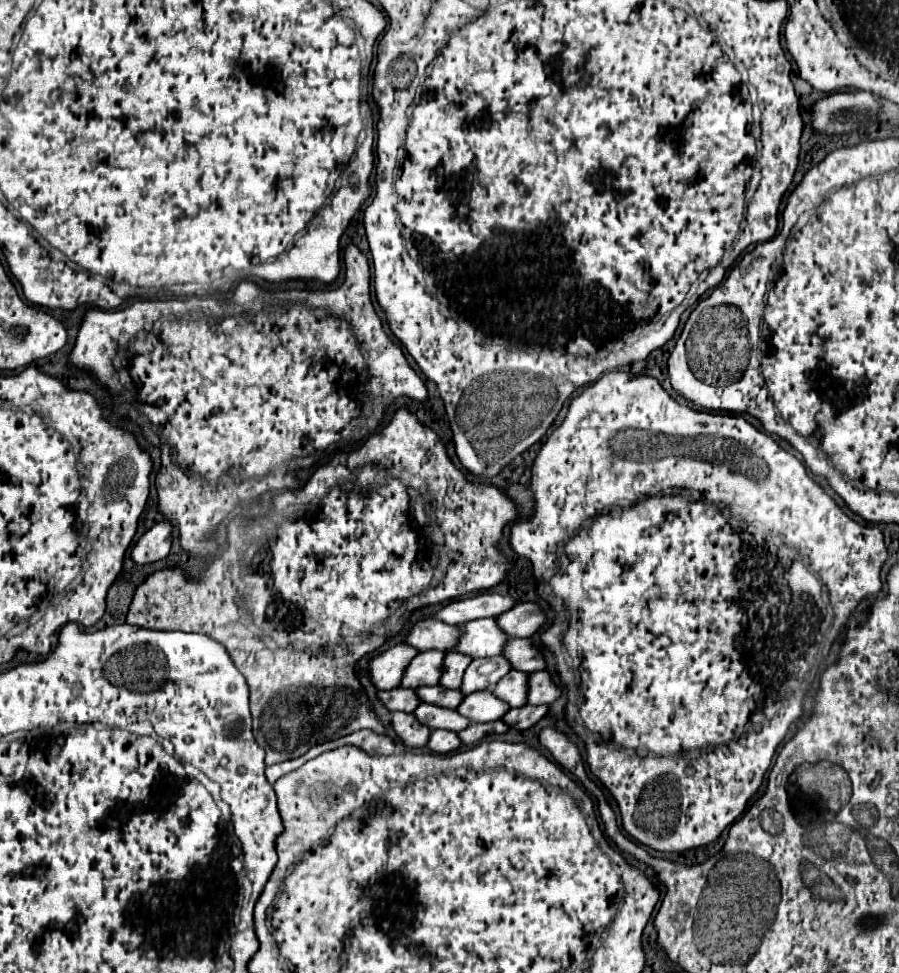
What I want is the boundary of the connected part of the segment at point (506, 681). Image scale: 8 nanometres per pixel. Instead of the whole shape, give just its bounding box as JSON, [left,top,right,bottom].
[492,670,528,708]

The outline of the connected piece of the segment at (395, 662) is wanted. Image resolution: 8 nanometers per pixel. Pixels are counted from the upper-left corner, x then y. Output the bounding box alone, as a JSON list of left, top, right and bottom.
[370,644,420,690]

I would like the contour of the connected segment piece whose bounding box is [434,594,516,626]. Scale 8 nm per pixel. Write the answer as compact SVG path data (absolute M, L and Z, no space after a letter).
M478 594L474 598L464 598L456 600L442 610L434 614L436 620L448 622L448 624L458 624L462 626L464 622L478 620L478 618L488 618L488 616L500 616L504 610L512 608L516 604L514 598L510 596L500 596L500 594Z

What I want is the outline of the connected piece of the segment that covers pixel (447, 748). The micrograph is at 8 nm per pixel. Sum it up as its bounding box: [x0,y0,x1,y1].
[428,730,462,754]

